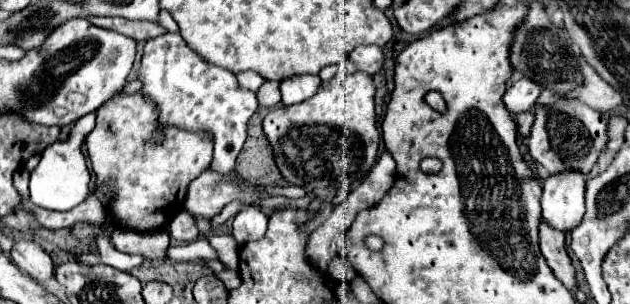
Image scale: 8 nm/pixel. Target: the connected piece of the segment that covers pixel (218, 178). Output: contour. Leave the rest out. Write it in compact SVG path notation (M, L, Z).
M205 170L189 184L185 208L195 216L213 218L233 198L239 198L241 202L257 202L255 194L239 190L233 182L229 182L227 176L215 174L213 170Z

